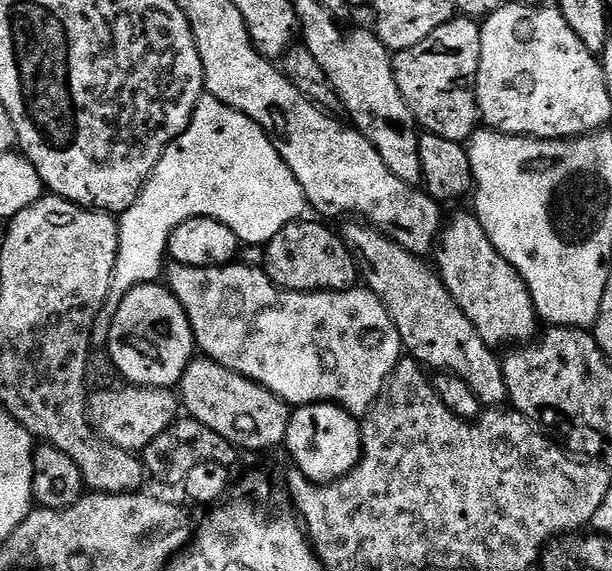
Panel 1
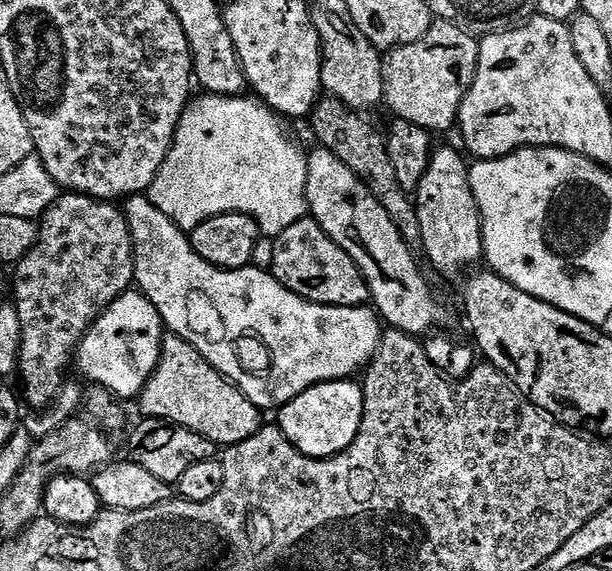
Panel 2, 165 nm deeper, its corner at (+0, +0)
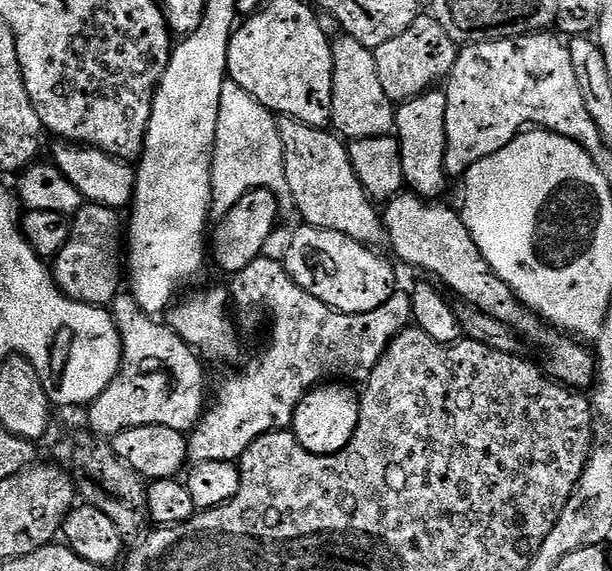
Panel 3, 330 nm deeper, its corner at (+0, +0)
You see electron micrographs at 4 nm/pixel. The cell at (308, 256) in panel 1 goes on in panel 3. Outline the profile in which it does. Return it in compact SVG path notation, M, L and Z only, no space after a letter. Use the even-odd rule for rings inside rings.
M300 226L294 231L283 265L296 285L306 290L306 294L314 294L318 302L326 302L326 306L346 314L366 314L378 310L398 288L393 261L383 260L380 254L341 232Z

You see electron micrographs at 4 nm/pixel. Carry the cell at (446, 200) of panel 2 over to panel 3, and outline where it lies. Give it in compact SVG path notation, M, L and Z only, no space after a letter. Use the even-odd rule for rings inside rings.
M429 90L413 100L403 101L396 108L394 135L402 150L404 183L417 196L433 202L439 201L450 177L444 159L448 153L446 142L446 91Z

